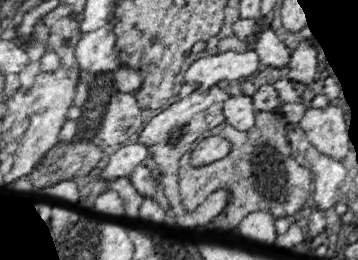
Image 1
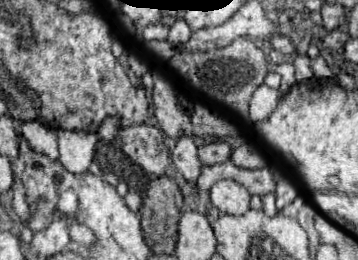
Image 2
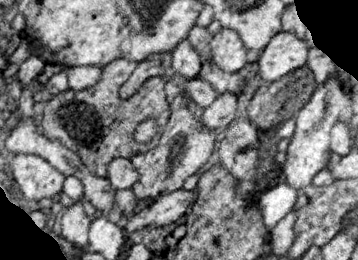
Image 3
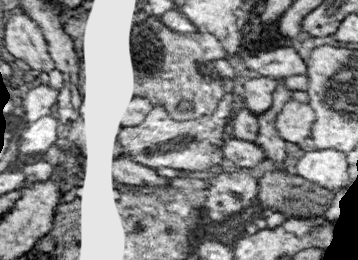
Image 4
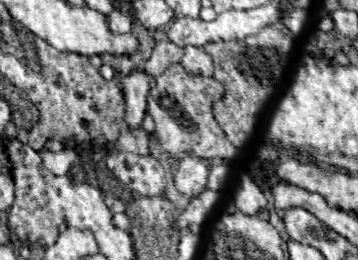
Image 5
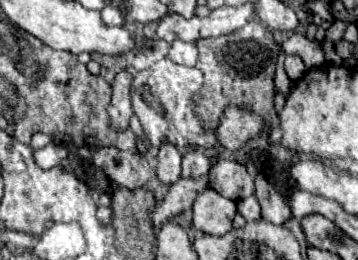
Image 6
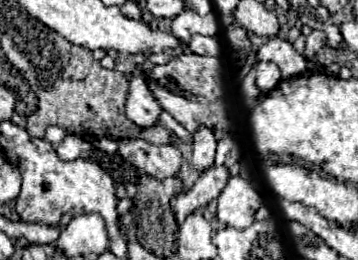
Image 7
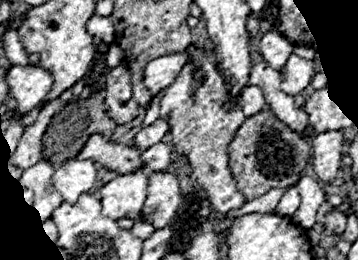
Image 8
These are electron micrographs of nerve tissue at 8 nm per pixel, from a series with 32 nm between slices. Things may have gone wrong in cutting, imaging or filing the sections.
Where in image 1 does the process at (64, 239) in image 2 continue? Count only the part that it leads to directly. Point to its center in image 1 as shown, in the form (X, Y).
(10, 59)

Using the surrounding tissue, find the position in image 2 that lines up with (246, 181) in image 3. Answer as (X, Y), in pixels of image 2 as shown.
(114, 134)

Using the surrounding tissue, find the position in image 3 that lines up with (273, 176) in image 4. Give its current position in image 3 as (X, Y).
(253, 106)

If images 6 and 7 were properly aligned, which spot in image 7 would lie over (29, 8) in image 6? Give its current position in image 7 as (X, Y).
(50, 1)

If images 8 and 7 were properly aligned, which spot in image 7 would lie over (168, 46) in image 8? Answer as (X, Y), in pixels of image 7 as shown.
(117, 95)

